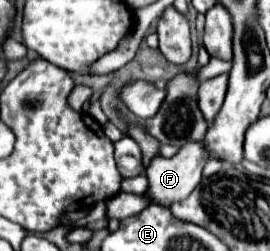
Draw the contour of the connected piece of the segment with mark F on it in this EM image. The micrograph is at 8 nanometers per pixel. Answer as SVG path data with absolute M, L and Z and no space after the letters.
M203 141L201 143L187 143L187 145L183 145L171 159L161 157L161 155L153 157L149 167L145 169L147 179L149 179L147 195L153 199L153 203L163 205L163 207L169 207L173 201L185 199L197 187L197 183L201 181L201 171L205 167L205 163L209 161L209 157L211 157L211 153L203 145Z

